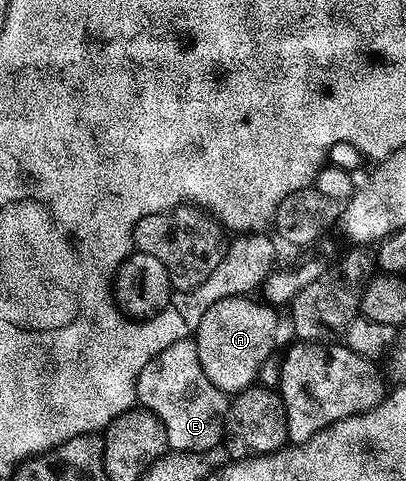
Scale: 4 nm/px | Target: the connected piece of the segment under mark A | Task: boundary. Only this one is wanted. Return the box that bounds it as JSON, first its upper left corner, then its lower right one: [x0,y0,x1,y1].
[192,295,279,393]

